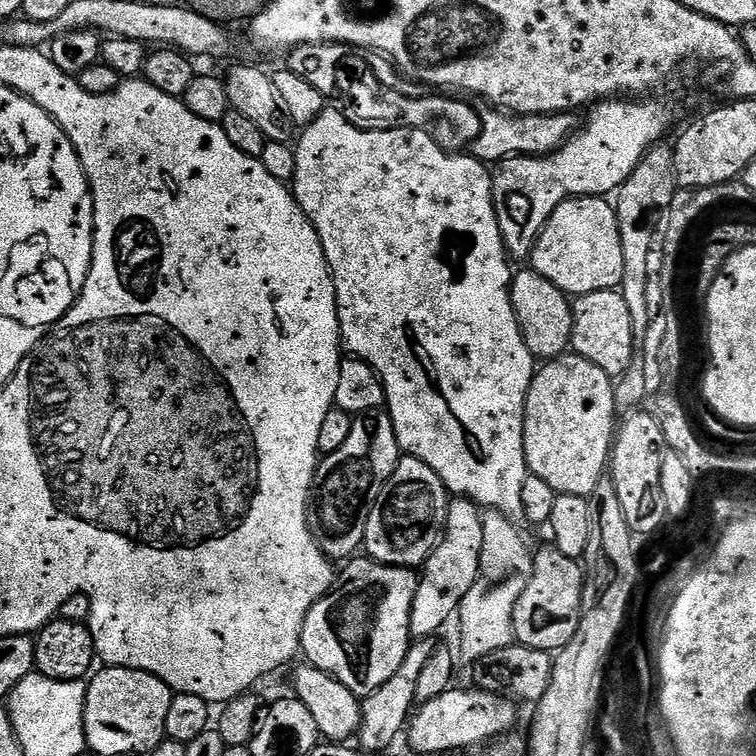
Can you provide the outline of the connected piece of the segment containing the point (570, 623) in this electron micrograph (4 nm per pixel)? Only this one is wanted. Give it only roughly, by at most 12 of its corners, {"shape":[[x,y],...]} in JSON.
{"shape":[[533,555],[515,643],[555,654],[578,630],[584,570]]}

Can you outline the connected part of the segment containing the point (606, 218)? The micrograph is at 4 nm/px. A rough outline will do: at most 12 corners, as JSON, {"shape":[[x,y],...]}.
{"shape":[[564,200],[530,268],[569,298],[619,289],[615,207]]}

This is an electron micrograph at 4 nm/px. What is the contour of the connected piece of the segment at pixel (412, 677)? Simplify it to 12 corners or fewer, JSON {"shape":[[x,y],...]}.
{"shape":[[431,639],[408,645],[394,678],[363,697],[359,747],[401,739]]}

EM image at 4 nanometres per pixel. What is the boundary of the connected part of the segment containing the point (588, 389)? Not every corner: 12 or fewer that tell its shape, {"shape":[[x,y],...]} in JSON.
{"shape":[[575,354],[537,367],[531,475],[587,497],[606,475],[616,384]]}

